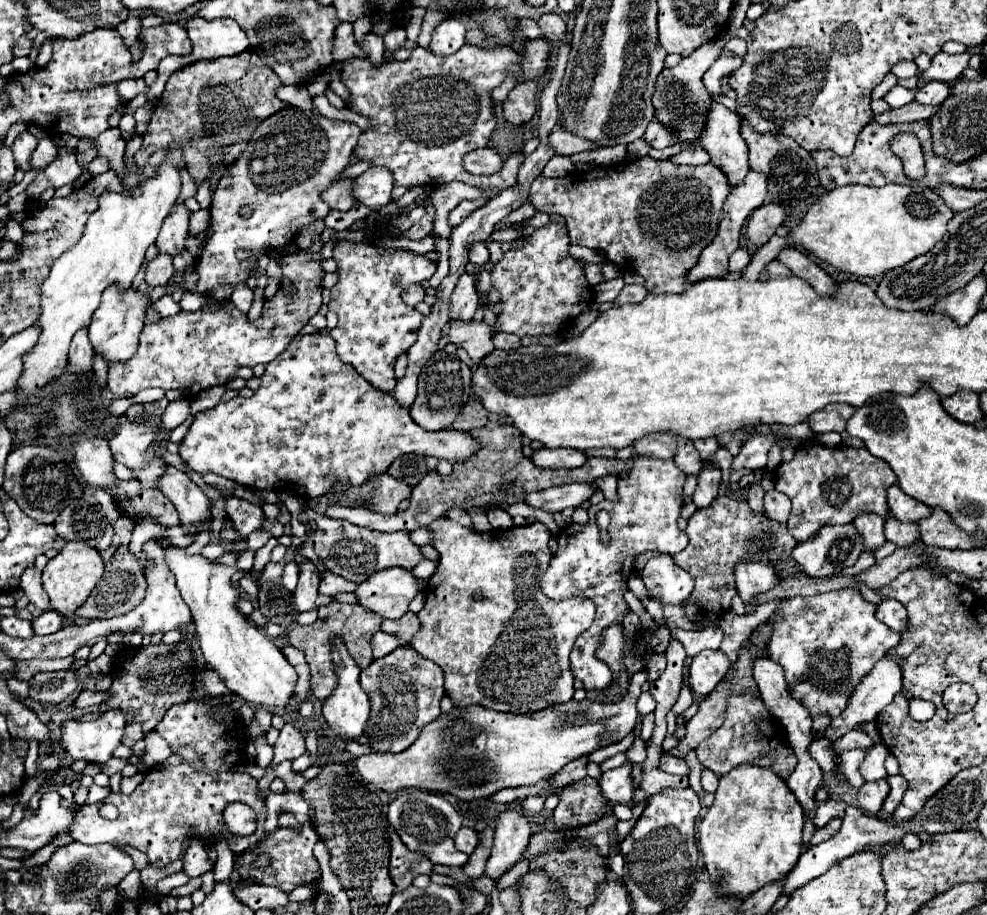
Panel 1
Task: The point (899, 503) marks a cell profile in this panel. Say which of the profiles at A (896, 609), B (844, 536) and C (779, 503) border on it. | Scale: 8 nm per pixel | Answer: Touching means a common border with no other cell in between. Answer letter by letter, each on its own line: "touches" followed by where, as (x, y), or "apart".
A: apart
B: apart
C: apart

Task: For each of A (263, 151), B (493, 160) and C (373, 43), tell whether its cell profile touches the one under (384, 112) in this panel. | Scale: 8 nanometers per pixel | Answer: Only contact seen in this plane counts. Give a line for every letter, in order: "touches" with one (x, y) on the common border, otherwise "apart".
A: touches (355, 144)
B: touches (474, 173)
C: touches (375, 64)

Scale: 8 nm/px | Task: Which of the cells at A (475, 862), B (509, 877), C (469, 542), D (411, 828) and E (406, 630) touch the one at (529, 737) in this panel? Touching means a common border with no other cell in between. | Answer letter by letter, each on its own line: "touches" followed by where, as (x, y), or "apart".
A: apart
B: apart
C: touches (512, 712)
D: touches (423, 789)
E: apart

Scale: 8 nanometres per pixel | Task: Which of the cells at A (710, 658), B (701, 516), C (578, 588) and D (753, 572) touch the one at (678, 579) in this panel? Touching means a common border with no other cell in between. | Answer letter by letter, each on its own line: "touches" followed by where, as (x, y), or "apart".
A: apart
B: touches (687, 573)
C: touches (665, 552)
D: apart

